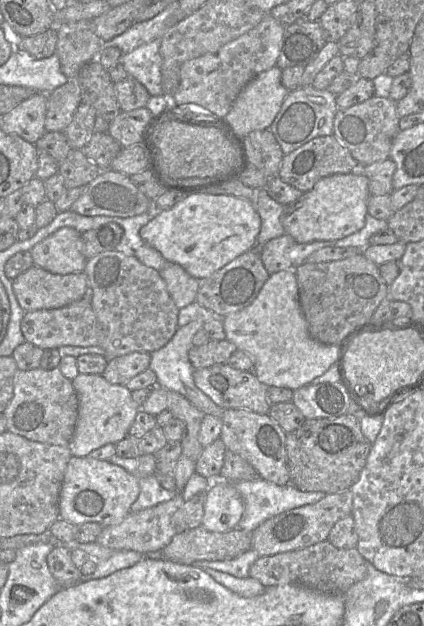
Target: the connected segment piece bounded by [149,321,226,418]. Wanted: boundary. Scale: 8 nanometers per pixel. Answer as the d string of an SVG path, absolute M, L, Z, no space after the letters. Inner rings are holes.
M192 321L178 327L171 340L165 346L150 353L151 360L149 368L155 372L159 386L163 387L165 390L171 390L181 394L201 412L222 418L226 409L216 405L195 386L193 381L195 368L192 366L188 357L189 350L194 346L192 343L193 337L199 330L203 329L203 325L203 321Z

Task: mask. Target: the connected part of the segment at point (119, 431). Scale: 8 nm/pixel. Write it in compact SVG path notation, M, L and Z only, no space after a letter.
M81 374L72 379L78 398L78 418L74 434L67 445L72 455L85 457L93 450L108 444L116 444L128 436L129 429L140 410L140 405L131 396L131 391L125 385L109 383L101 374Z

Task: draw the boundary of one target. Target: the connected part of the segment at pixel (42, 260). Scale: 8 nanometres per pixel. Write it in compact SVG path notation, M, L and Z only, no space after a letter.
M62 227L30 250L33 266L60 275L83 272L87 259L81 253L81 233Z

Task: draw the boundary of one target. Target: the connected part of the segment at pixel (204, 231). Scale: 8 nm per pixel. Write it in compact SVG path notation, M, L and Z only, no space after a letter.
M192 193L171 208L158 211L139 234L166 261L179 264L189 275L203 280L253 248L260 227L260 216L250 201L230 195Z

